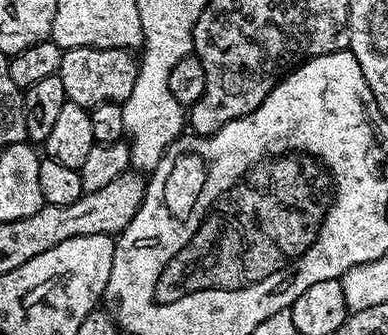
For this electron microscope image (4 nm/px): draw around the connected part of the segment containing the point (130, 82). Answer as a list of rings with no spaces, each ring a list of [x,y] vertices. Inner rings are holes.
[[[69,47],[62,57],[59,76],[62,89],[66,89],[67,102],[91,109],[103,103],[123,105],[126,97],[134,93],[134,81],[138,81],[139,68],[137,56],[127,47],[122,49]]]

